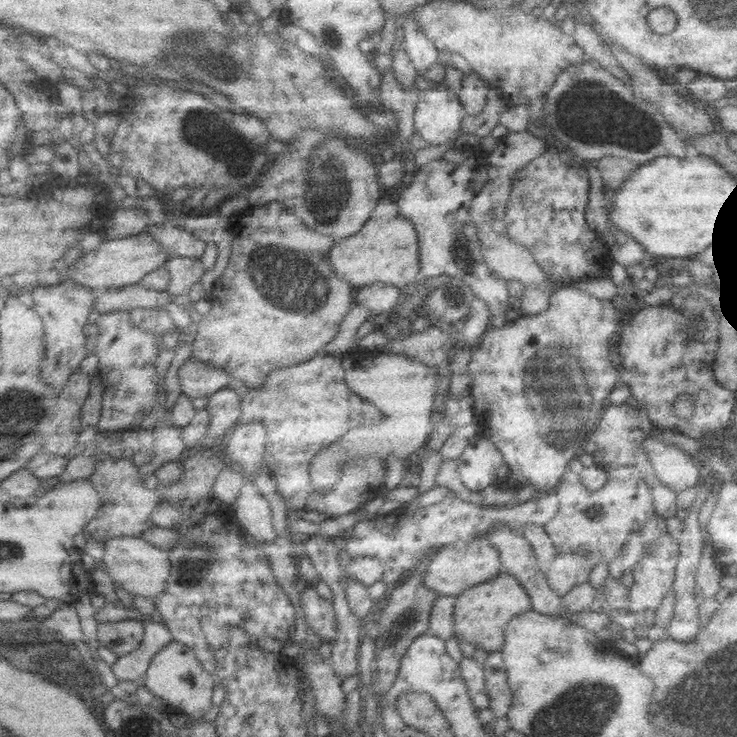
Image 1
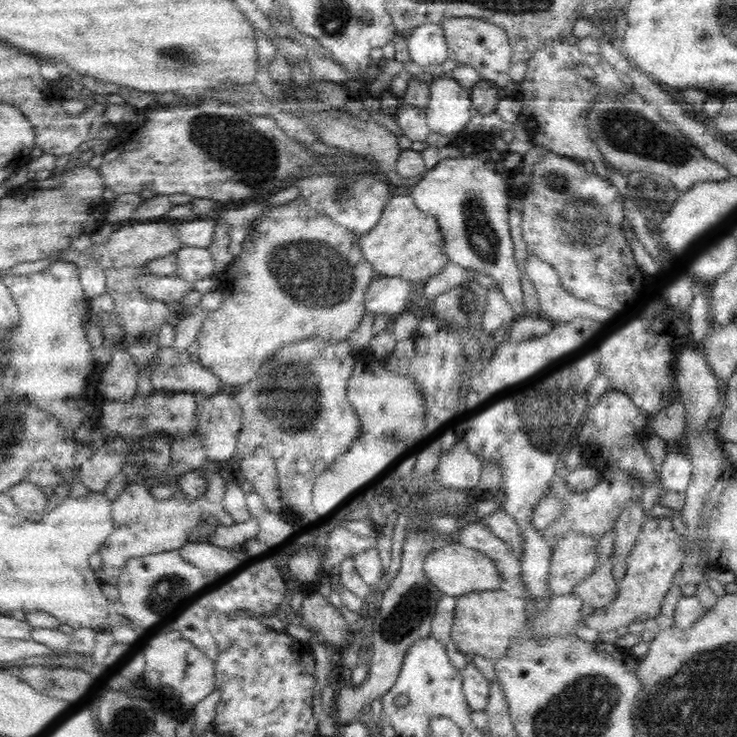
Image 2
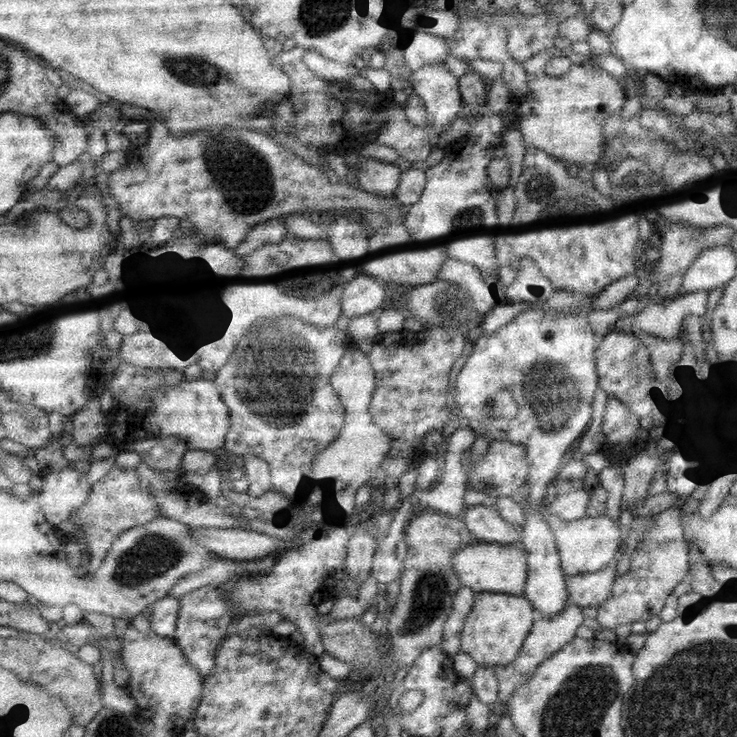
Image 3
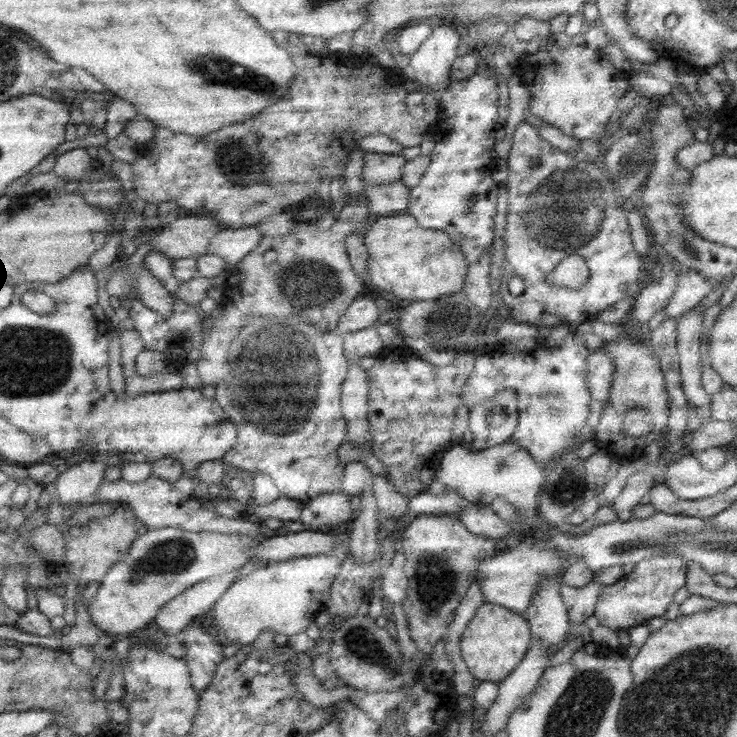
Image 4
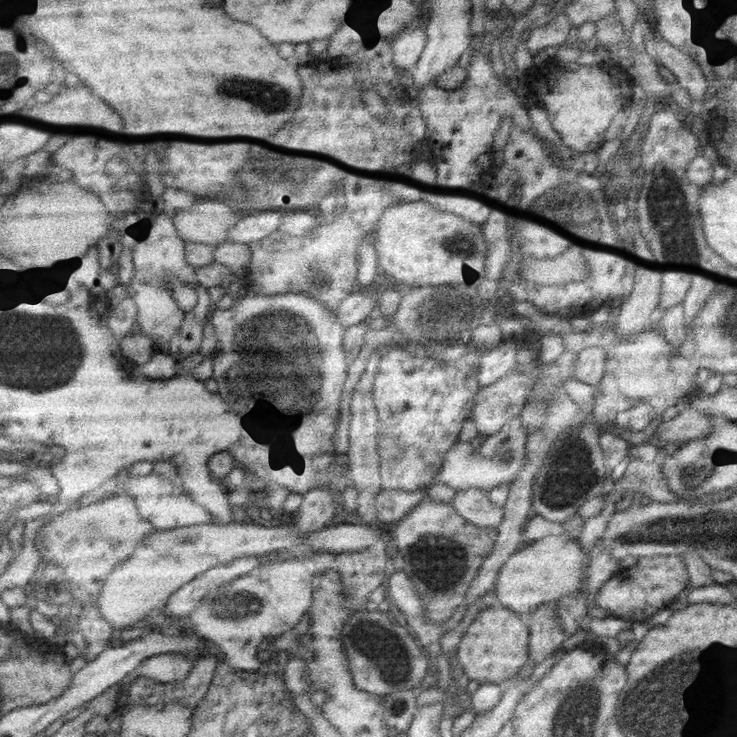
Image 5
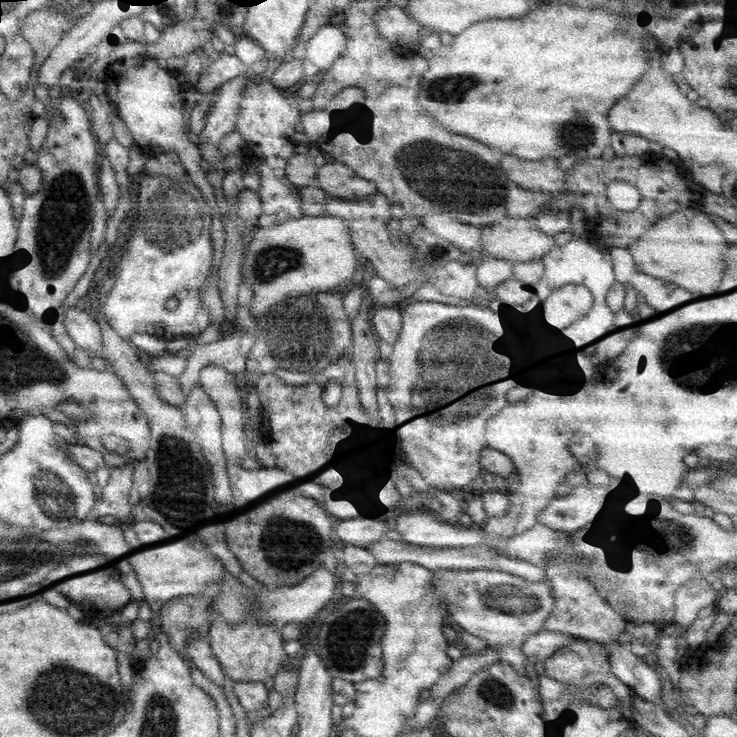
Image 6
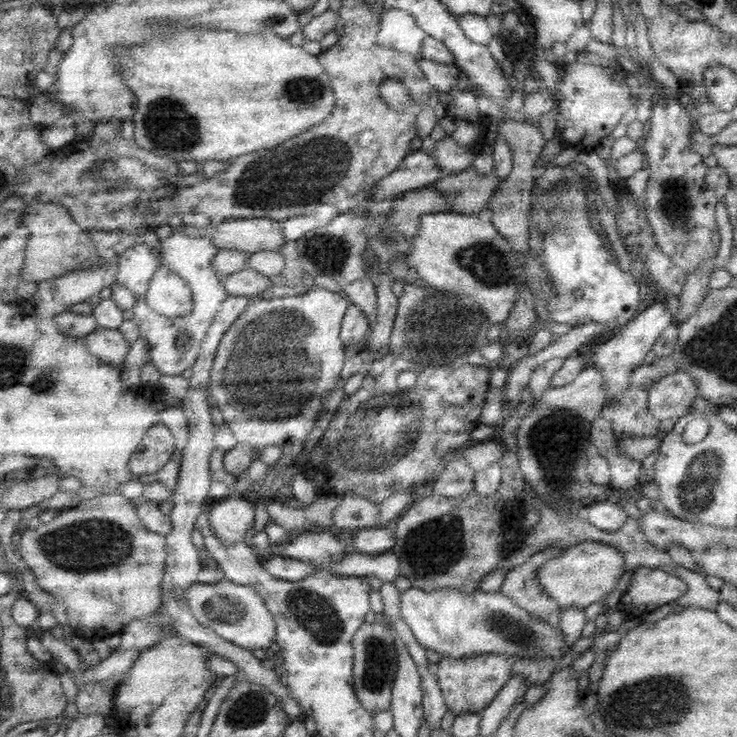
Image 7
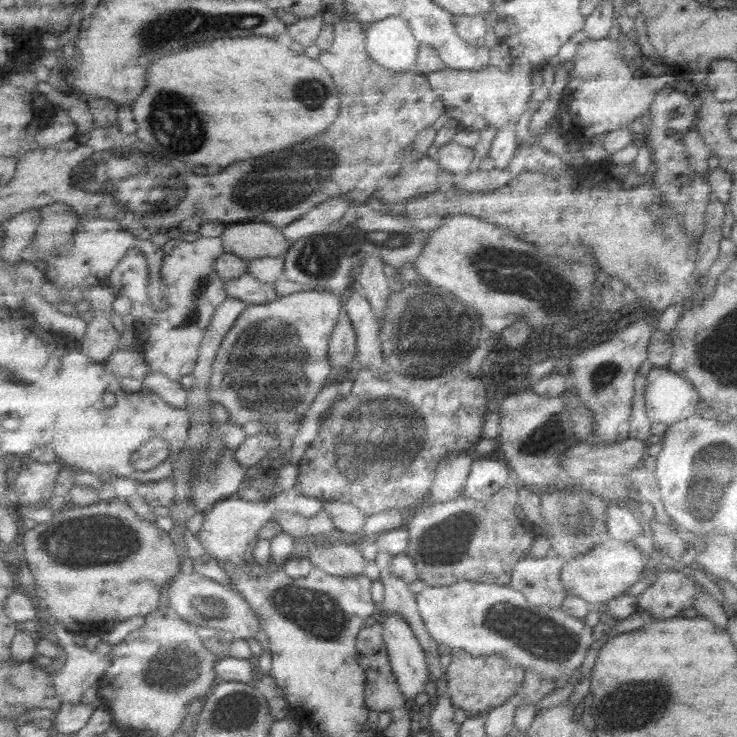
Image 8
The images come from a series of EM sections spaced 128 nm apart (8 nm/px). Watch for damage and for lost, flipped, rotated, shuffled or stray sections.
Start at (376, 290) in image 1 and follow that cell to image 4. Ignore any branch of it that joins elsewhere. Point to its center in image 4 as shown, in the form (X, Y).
(362, 313)

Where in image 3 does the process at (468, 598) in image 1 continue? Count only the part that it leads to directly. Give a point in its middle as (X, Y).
(492, 636)

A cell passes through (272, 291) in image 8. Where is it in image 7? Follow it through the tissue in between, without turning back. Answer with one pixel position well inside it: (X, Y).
(249, 283)

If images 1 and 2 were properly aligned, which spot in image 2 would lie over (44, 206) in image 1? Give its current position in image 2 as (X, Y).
(31, 203)

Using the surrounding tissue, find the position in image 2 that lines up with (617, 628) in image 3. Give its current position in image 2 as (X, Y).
(616, 633)

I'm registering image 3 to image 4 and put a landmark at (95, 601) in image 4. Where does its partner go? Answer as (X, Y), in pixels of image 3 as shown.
(93, 593)

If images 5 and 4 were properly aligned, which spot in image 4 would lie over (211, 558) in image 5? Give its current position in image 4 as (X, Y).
(210, 563)

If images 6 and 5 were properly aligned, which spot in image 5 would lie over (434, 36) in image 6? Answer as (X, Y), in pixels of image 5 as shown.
(298, 45)

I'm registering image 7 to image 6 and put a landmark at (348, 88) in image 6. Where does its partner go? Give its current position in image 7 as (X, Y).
(387, 74)

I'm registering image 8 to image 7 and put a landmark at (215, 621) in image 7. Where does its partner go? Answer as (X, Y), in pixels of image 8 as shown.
(209, 618)

